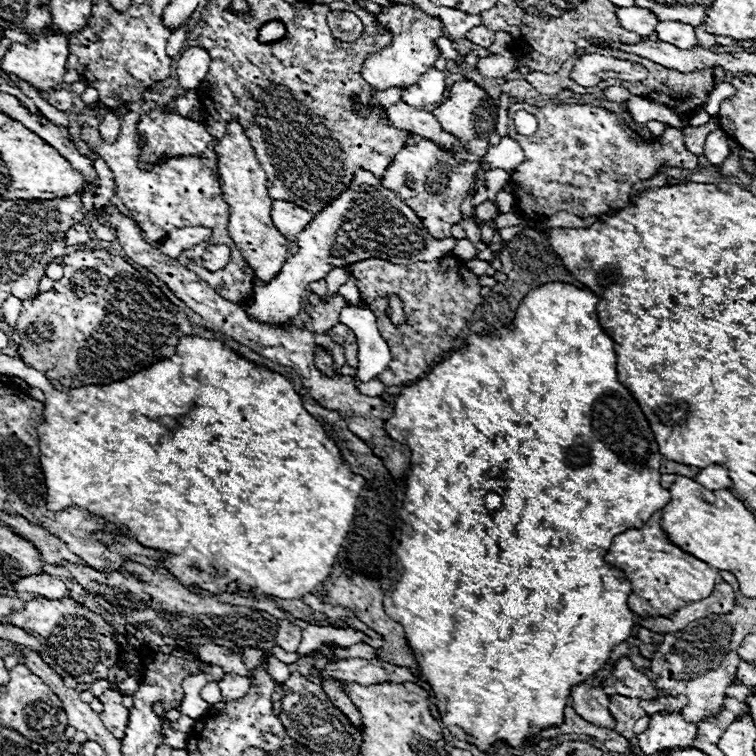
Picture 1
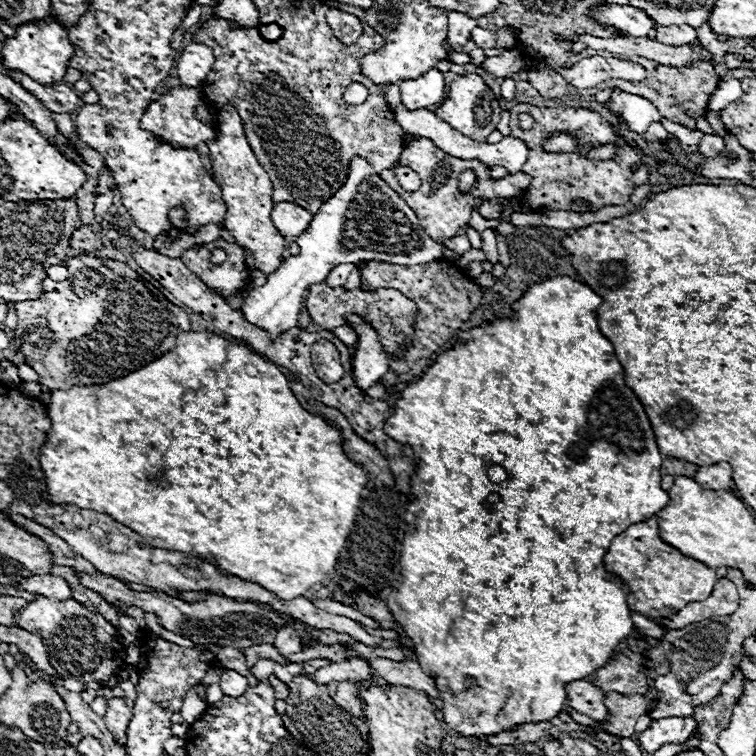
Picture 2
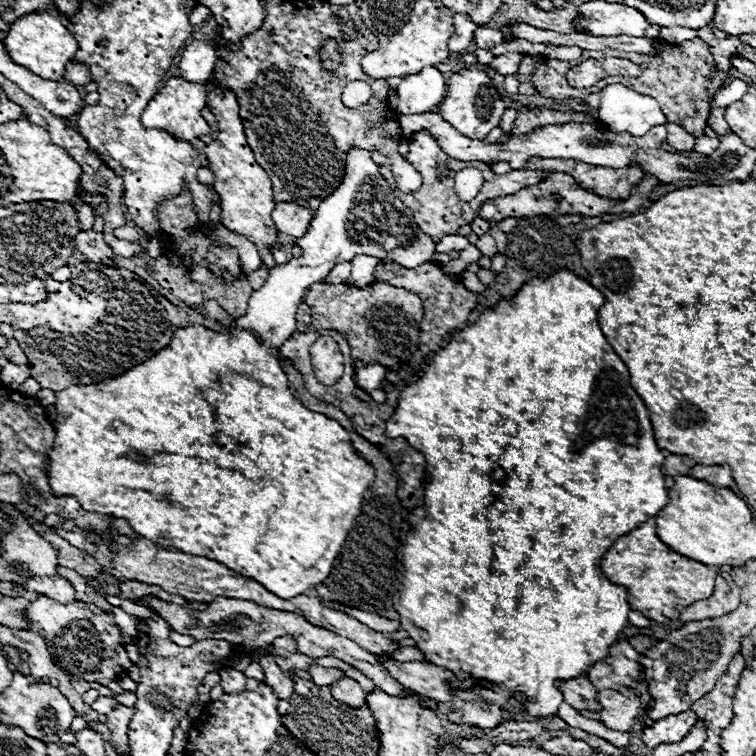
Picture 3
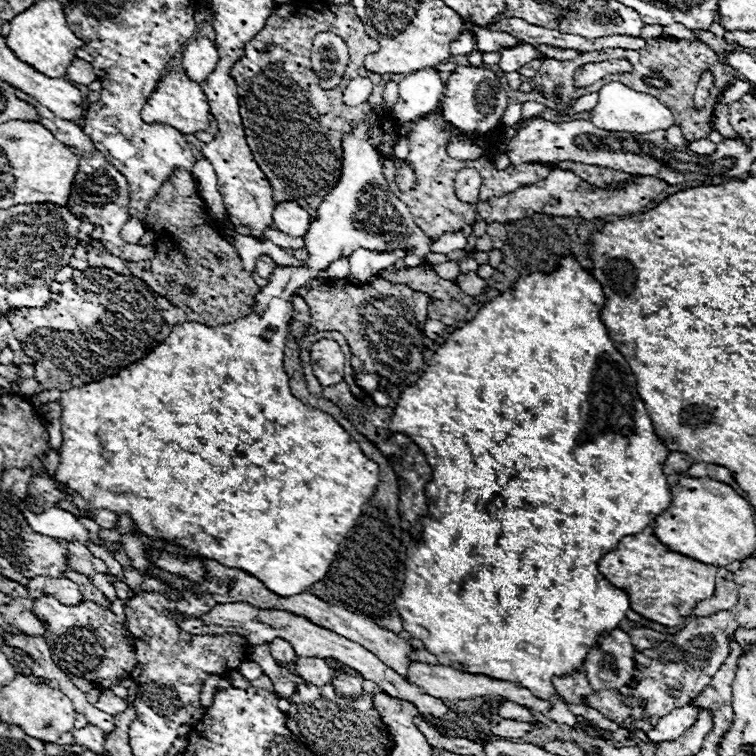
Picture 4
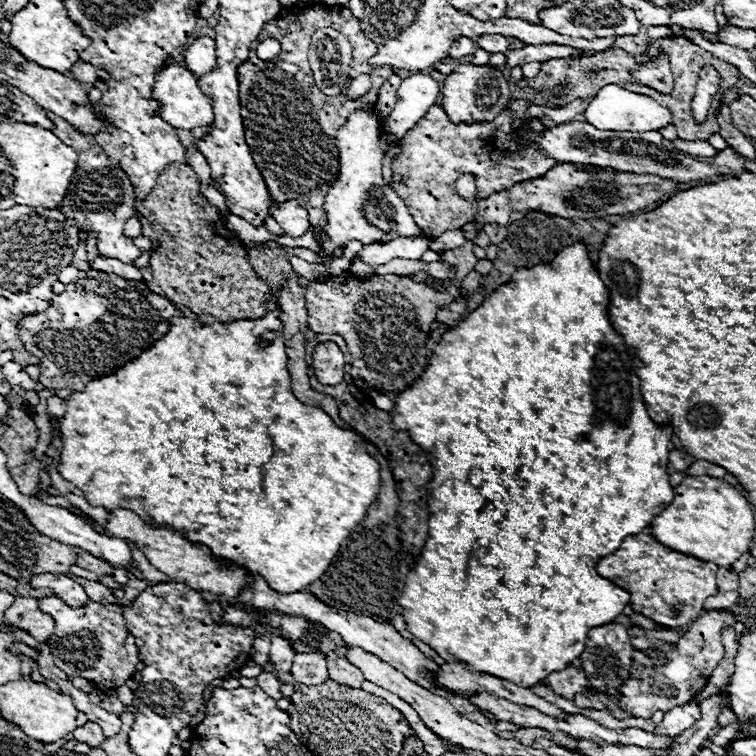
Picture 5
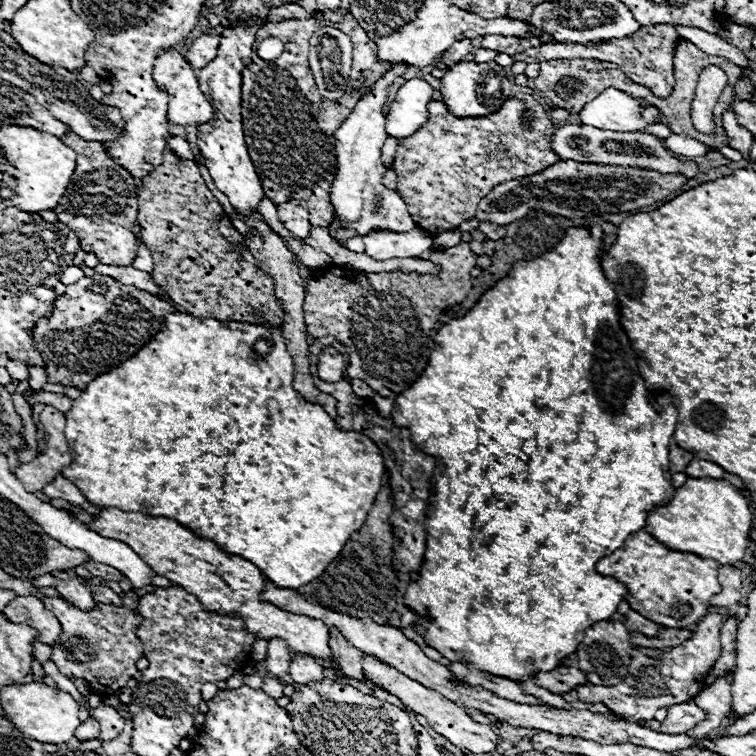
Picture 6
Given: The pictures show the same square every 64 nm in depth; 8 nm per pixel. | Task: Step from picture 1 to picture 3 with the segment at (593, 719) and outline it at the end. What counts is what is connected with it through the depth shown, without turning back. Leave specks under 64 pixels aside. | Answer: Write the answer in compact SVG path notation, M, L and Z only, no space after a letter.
M586 676L568 680L568 682L556 682L556 686L564 694L564 702L568 702L576 710L590 710L600 714L602 706L598 704L598 690L588 682Z

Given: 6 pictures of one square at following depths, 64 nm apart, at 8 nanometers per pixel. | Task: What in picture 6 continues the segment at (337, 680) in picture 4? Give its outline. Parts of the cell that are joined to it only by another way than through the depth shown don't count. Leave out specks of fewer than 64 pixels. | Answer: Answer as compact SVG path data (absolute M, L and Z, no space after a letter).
M330 628L330 650L336 662L340 662L340 674L348 680L358 680L364 678L362 672L362 652L354 648L336 628Z

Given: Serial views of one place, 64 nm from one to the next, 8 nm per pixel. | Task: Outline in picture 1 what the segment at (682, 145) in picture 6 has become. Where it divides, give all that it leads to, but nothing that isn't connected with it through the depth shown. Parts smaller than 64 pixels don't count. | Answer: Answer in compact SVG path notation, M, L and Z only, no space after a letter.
M722 130L712 132L712 134L706 138L704 156L706 156L712 164L720 164L720 162L724 162L724 158L728 158L728 154L730 154L728 136L726 136Z

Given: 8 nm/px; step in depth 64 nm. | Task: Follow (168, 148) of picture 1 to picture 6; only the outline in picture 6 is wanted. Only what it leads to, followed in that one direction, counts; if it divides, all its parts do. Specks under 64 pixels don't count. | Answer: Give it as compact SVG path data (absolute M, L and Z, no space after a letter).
M164 50L156 58L154 78L156 78L156 84L160 86L160 90L168 92L168 114L166 114L166 118L170 124L180 124L180 126L192 126L194 124L194 126L198 126L200 122L212 120L214 108L208 102L208 98L200 92L196 74L194 74L192 66L184 60L182 54L178 54L174 50Z

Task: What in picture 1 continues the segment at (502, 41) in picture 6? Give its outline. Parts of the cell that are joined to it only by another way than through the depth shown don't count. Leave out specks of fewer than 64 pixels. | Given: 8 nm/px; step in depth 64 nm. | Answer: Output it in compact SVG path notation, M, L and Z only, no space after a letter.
M476 26L472 30L468 30L466 38L472 42L472 44L478 44L482 48L488 48L492 42L494 42L494 30L490 30L488 26Z

